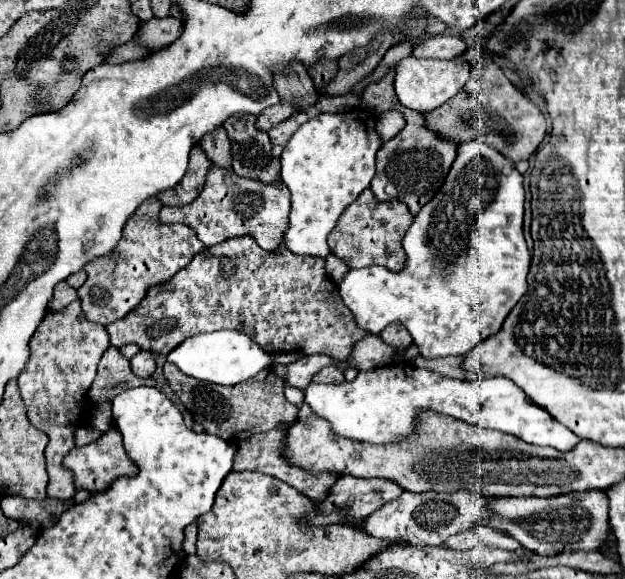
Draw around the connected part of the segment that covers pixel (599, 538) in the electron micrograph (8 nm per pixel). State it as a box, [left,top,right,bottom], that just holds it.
[481,491,609,555]

